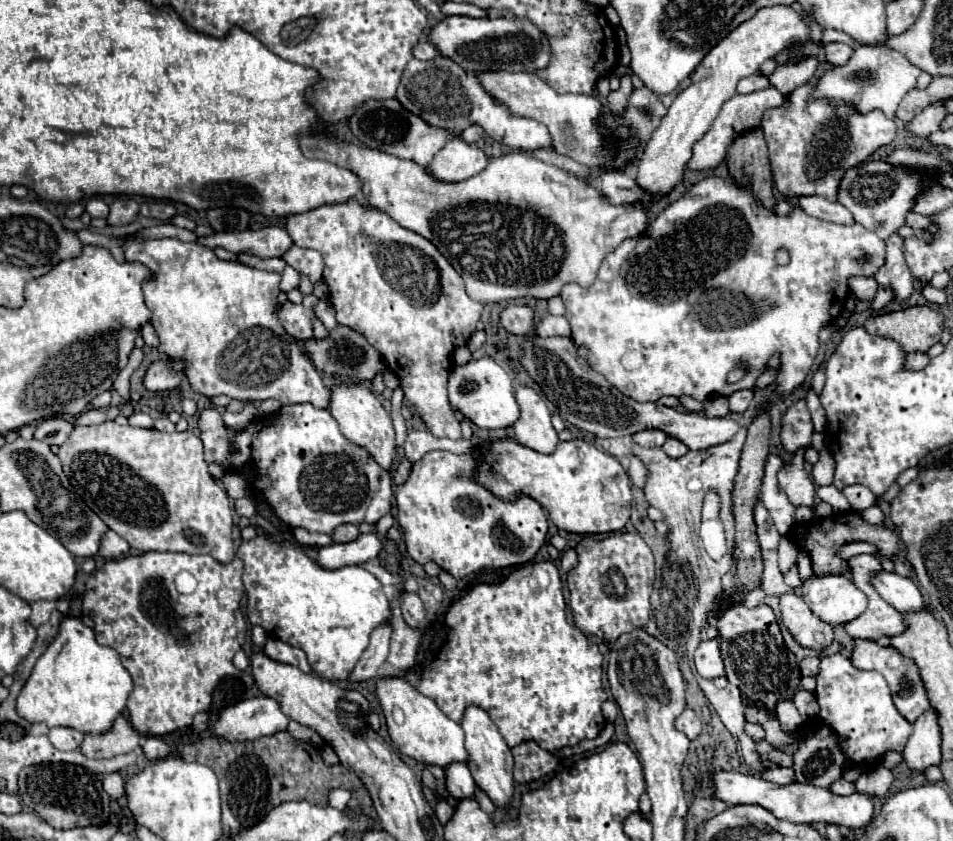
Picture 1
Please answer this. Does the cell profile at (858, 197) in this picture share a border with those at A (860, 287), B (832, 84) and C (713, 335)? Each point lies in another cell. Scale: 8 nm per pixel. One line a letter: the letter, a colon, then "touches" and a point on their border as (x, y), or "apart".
A: apart
B: apart
C: touches (870, 231)

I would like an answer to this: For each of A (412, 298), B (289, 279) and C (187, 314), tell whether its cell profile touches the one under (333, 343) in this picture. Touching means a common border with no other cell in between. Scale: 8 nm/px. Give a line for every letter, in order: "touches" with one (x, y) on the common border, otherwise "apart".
A: touches (367, 341)
B: apart
C: touches (311, 361)

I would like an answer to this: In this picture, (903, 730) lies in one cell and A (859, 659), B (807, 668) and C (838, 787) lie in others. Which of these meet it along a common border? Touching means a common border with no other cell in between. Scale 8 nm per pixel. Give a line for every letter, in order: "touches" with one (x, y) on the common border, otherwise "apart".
A: touches (888, 686)
B: touches (818, 666)
C: touches (847, 780)

